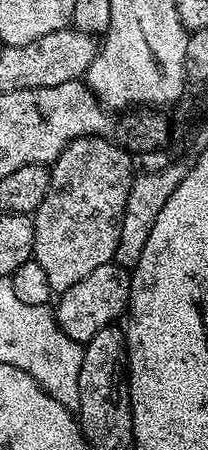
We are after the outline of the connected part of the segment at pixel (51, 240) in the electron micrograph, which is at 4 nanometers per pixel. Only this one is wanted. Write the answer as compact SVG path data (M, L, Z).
M81 137L68 143L49 166L50 190L44 203L32 214L32 260L40 263L40 268L48 274L48 283L55 294L68 291L68 287L87 278L96 267L114 261L128 191L136 176L131 154L116 142L108 137Z

